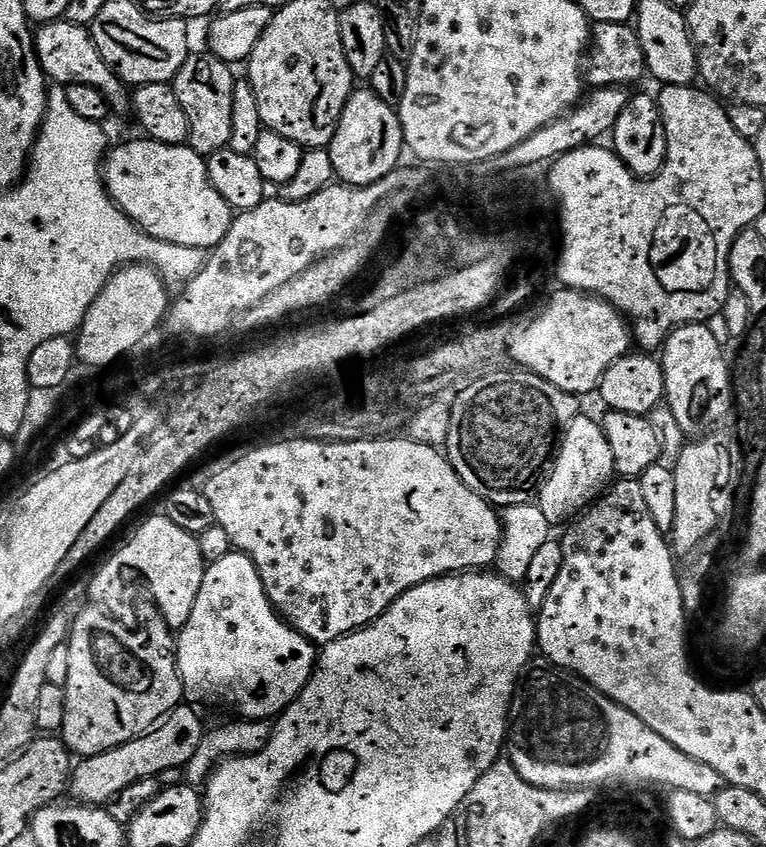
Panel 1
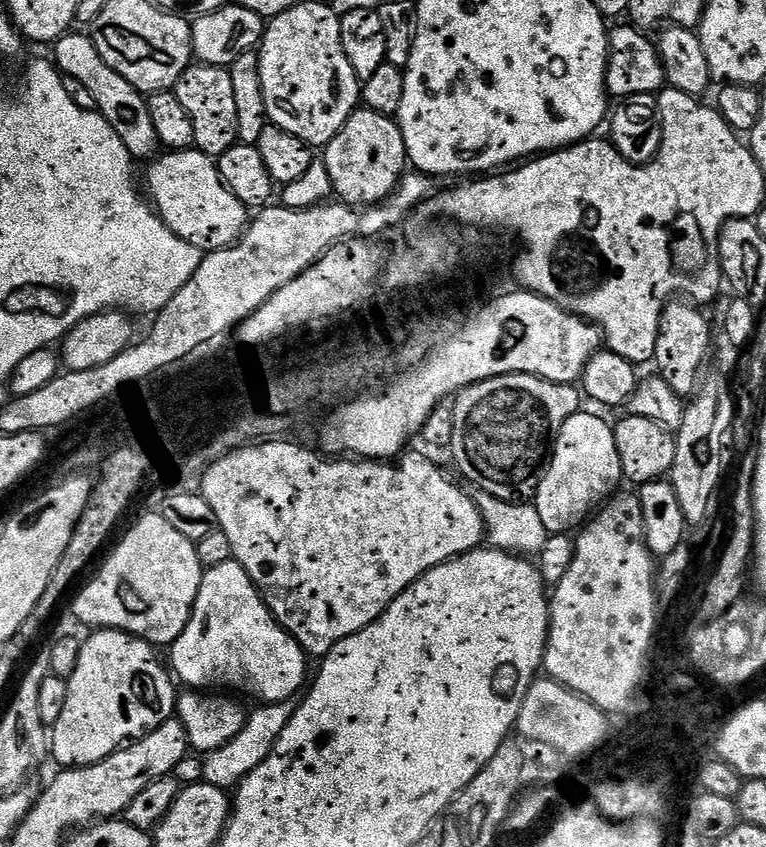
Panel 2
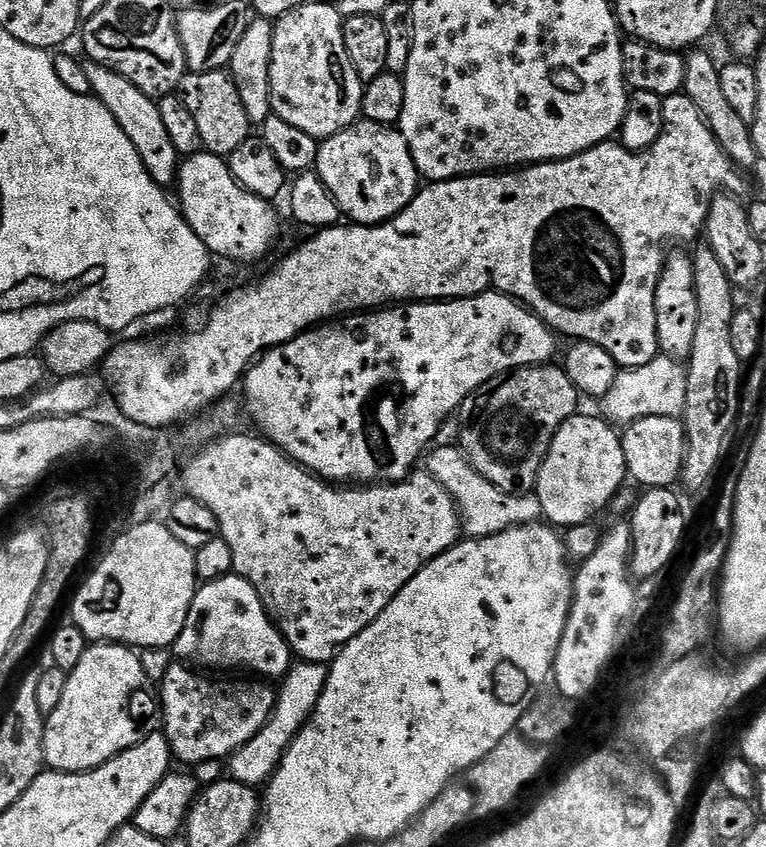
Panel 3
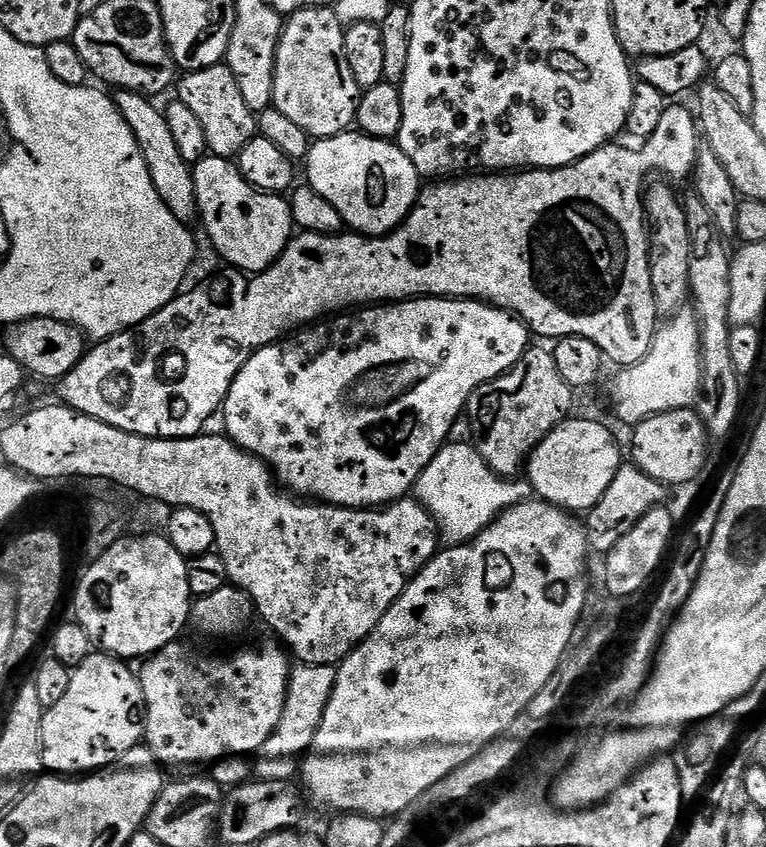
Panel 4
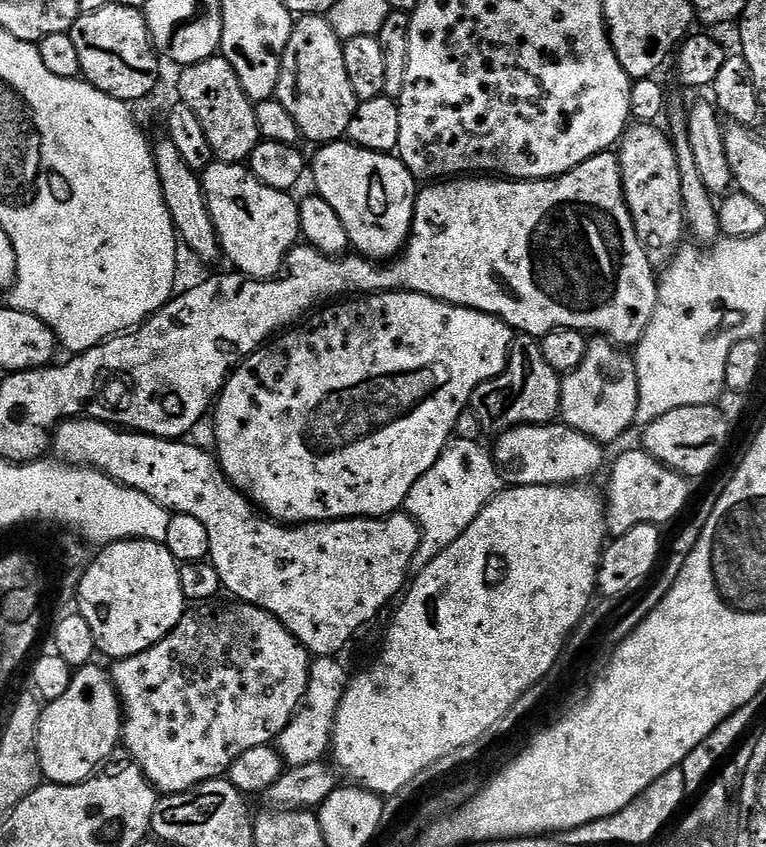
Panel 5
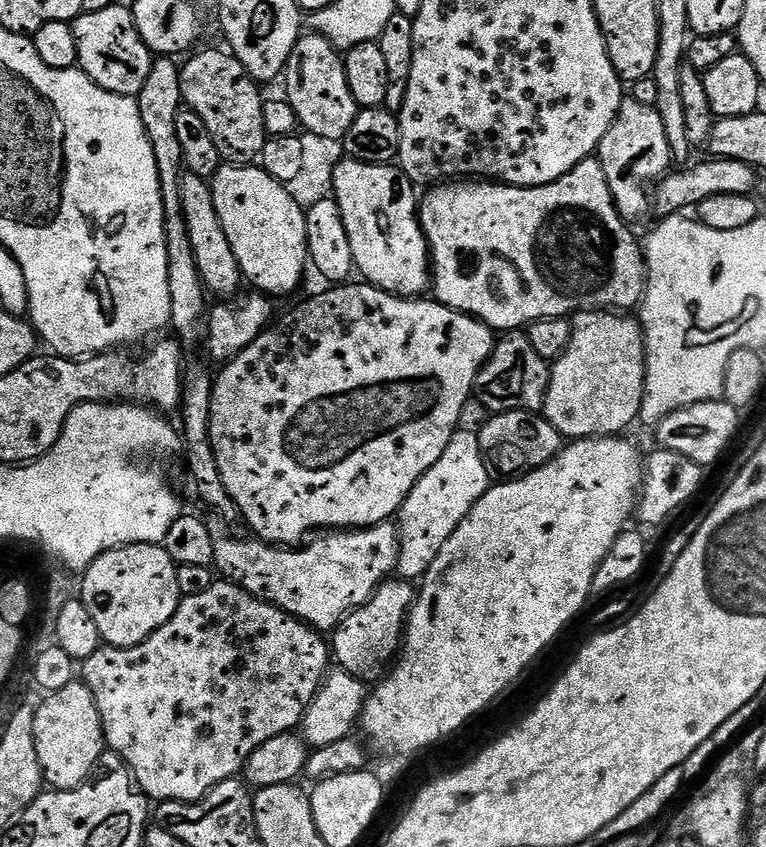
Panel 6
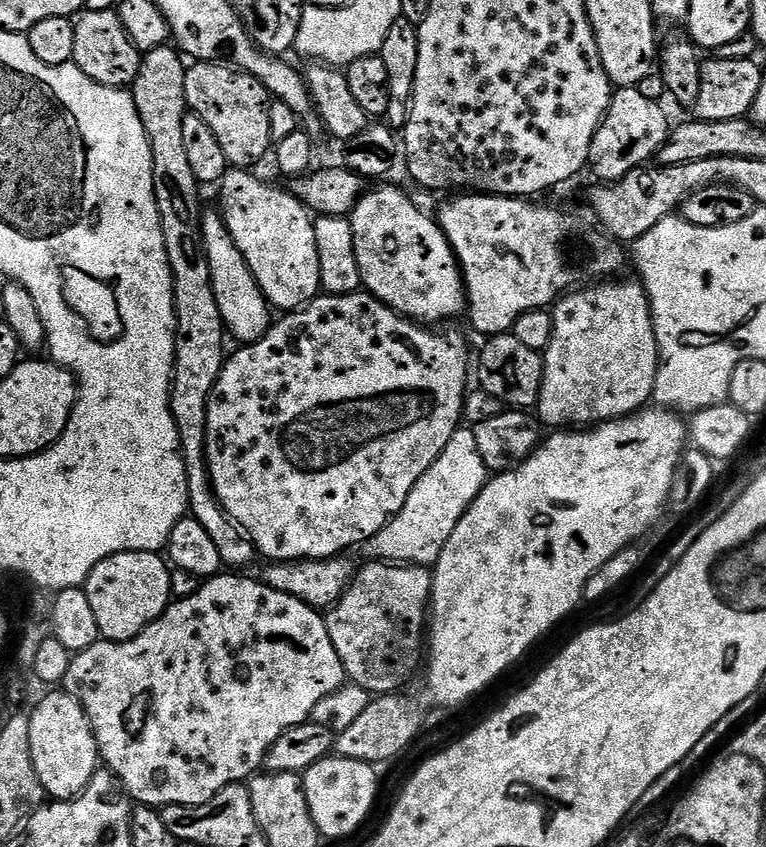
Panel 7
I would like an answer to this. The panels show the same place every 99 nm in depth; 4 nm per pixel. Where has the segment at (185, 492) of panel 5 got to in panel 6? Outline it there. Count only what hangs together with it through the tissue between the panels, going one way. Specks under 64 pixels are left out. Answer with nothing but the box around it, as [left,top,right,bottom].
[212,522,400,634]

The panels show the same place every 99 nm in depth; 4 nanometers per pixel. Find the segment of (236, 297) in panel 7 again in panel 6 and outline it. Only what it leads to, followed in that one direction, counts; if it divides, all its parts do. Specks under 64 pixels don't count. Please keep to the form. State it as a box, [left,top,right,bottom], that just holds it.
[180,171,242,298]

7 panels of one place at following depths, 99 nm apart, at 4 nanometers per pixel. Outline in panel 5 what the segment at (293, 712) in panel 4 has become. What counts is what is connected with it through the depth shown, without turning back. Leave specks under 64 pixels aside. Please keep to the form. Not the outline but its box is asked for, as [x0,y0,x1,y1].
[278,656,350,768]

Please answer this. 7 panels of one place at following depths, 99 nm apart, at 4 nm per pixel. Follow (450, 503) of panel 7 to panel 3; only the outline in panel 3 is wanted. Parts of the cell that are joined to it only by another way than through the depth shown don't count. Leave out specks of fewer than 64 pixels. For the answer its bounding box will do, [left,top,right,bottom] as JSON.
[426,447,544,537]

